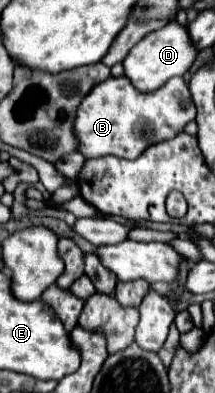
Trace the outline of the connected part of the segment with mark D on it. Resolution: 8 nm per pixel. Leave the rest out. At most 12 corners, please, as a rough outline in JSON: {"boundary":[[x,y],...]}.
{"boundary":[[171,21],[123,59],[149,93],[183,77],[197,57],[187,27]]}

